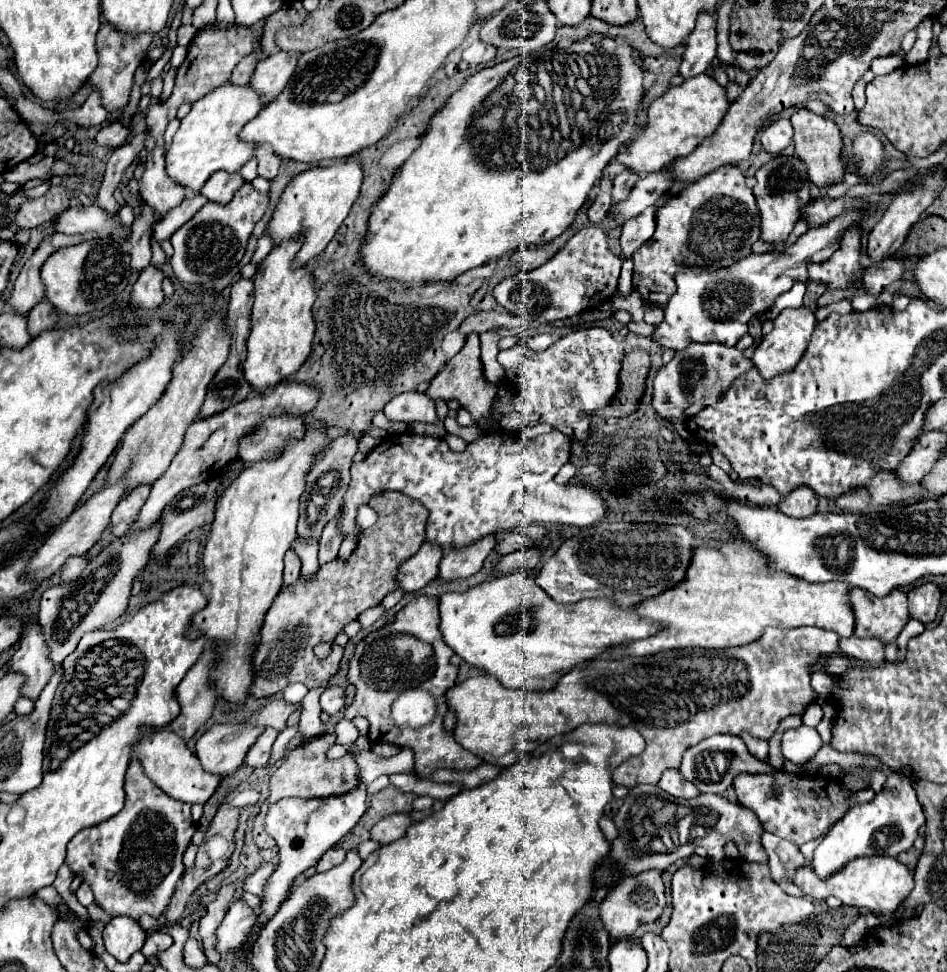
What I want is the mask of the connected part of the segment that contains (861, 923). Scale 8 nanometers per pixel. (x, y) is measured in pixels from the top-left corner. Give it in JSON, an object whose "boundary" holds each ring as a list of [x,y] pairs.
{"boundary":[[[860,914],[860,918],[852,926],[848,926],[844,930],[844,934],[842,934],[842,946],[854,948],[854,946],[858,946],[862,942],[864,936],[866,936],[866,916]]]}

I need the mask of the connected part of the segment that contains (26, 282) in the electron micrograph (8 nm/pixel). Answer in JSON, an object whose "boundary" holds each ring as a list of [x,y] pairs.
{"boundary":[[[54,232],[50,238],[42,240],[42,244],[38,246],[38,250],[30,256],[30,260],[24,264],[20,276],[14,282],[14,290],[10,294],[10,298],[6,300],[8,308],[14,310],[20,316],[26,316],[42,298],[44,298],[44,286],[40,280],[40,268],[44,264],[44,260],[56,252],[62,246],[70,246],[70,244],[78,244],[82,242],[84,236],[66,236],[66,234],[58,234]]]}

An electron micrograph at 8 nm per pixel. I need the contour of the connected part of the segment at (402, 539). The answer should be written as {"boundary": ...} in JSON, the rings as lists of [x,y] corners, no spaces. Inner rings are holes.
{"boundary":[[[392,490],[372,498],[368,506],[378,514],[378,522],[360,532],[350,558],[336,558],[320,566],[312,578],[298,578],[298,582],[284,586],[266,612],[262,642],[254,654],[256,678],[250,688],[254,698],[274,696],[292,682],[302,682],[306,688],[314,688],[336,674],[344,648],[336,646],[326,660],[318,660],[314,656],[314,646],[320,642],[334,642],[346,624],[356,620],[366,608],[378,606],[384,596],[398,588],[396,572],[400,564],[412,558],[426,538],[426,510],[410,496]]]}

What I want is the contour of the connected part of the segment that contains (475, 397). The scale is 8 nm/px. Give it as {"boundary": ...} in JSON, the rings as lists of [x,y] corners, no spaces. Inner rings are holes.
{"boundary":[[[468,334],[468,340],[466,340],[466,346],[446,362],[444,370],[438,372],[438,376],[430,382],[430,388],[426,390],[428,396],[432,396],[434,400],[438,398],[444,398],[444,400],[452,400],[456,398],[460,402],[460,406],[464,410],[468,410],[474,418],[474,422],[486,418],[490,420],[490,408],[492,408],[492,402],[498,394],[498,386],[494,384],[488,384],[488,380],[484,380],[484,374],[482,374],[482,364],[480,364],[480,340],[478,340],[478,334]]]}

